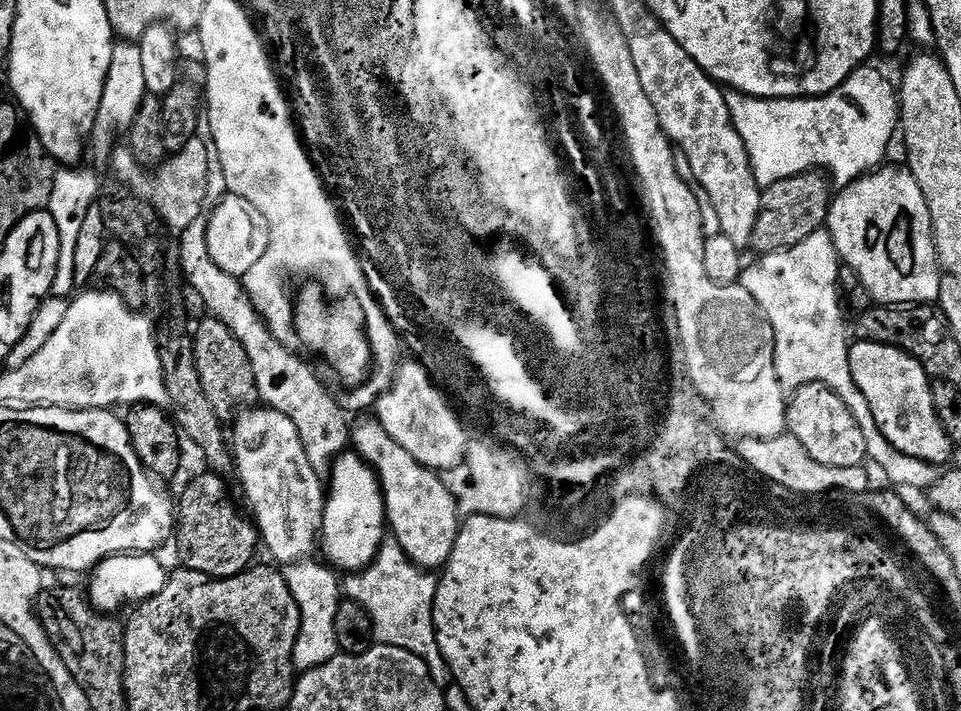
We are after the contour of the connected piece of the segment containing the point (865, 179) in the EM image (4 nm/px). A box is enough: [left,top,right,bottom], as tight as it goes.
[826,166,942,305]

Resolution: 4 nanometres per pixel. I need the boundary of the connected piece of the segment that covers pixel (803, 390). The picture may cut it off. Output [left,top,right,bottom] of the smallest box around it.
[787,384,868,468]

